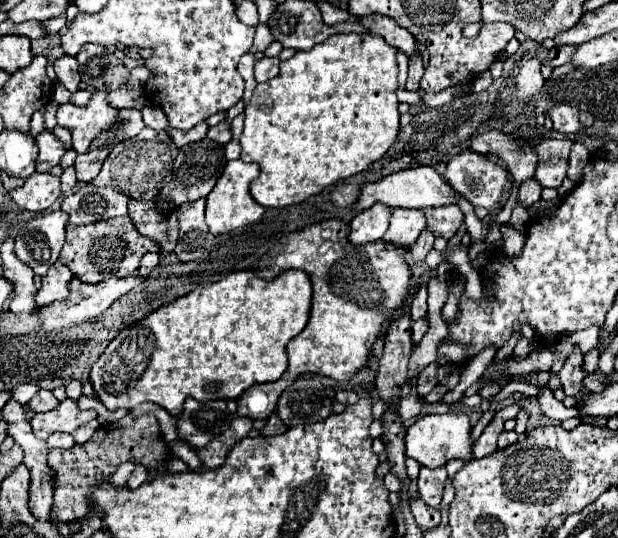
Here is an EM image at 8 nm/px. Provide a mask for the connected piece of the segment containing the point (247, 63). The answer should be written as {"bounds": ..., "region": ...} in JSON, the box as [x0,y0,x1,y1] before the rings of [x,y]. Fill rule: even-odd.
{"bounds":[238,52,256,102],"region":[[[246,52],[242,58],[240,58],[240,62],[238,62],[238,70],[240,70],[240,74],[242,74],[242,78],[244,78],[244,82],[246,82],[246,90],[244,90],[244,102],[248,102],[250,100],[250,96],[252,96],[252,92],[254,92],[254,88],[256,88],[256,80],[254,80],[254,54],[252,52]]]}

